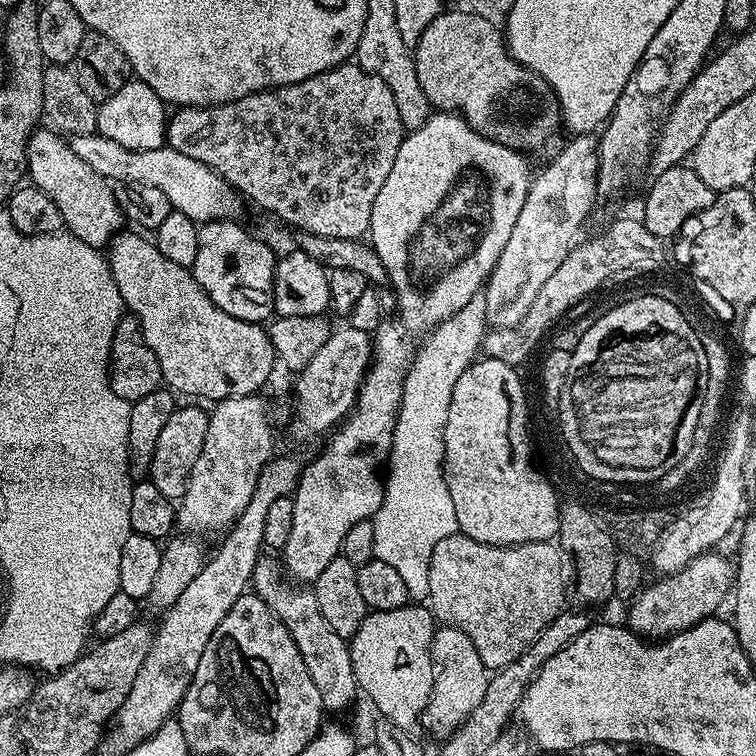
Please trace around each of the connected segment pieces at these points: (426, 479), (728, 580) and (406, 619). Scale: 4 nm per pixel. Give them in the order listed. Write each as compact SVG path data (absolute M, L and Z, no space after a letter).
M483 295L470 298L462 310L458 310L448 320L431 329L423 337L417 351L412 369L404 379L404 394L400 403L400 413L396 416L396 426L392 435L392 455L386 465L386 483L382 506L372 517L374 526L374 557L387 562L406 582L409 597L416 602L427 601L430 590L430 558L434 546L442 542L442 538L457 535L456 515L454 514L454 498L450 498L448 482L444 478L444 435L450 414L450 402L454 382L462 378L462 374L477 359L486 335L486 302Z
M713 550L694 558L682 570L661 575L660 580L649 583L636 593L634 599L627 605L627 627L631 628L641 638L667 638L694 626L700 620L706 620L717 615L720 603L729 599L736 583L736 569L733 561L719 556L719 551Z
M409 602L400 608L389 608L382 612L369 611L358 630L350 637L352 661L356 686L372 699L374 707L385 720L394 722L400 728L415 729L423 721L428 705L428 695L432 689L432 633L434 617L427 607Z

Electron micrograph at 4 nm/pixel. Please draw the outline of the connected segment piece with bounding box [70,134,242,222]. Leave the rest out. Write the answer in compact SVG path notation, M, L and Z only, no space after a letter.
M99 134L74 136L71 137L70 143L74 154L78 154L78 158L86 162L86 166L102 174L109 182L146 182L146 186L158 186L158 190L166 194L173 209L186 214L186 218L207 222L239 217L236 215L240 212L241 193L213 168L198 162L198 158L189 158L186 154L167 146L158 150L130 150Z

